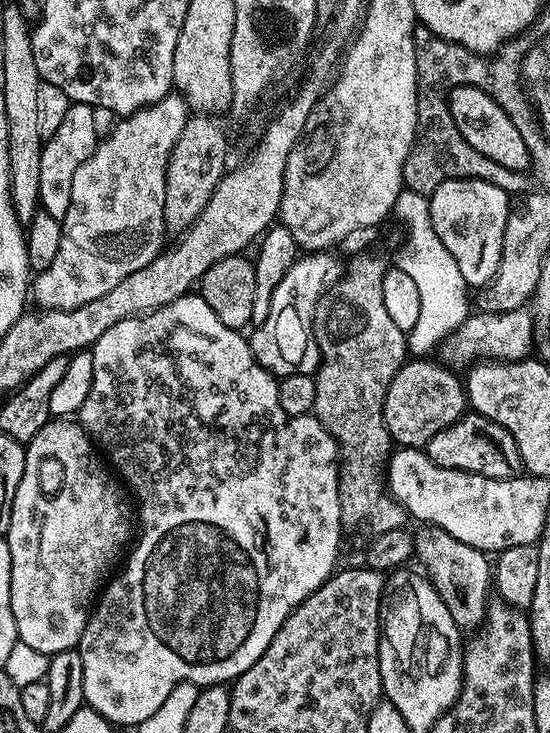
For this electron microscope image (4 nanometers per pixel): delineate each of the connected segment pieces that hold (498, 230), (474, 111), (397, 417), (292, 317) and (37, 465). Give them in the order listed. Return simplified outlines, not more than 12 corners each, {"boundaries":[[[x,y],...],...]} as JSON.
{"boundaries":[[[448,180],[428,202],[465,285],[494,278],[509,193]],[[487,89],[454,90],[448,110],[482,156],[519,174],[525,139]],[[412,358],[384,399],[393,441],[423,449],[465,415],[466,388]],[[297,257],[275,287],[254,358],[277,378],[322,363],[319,290],[339,259]],[[75,419],[27,441],[14,494],[19,643],[73,651],[134,536]]]}

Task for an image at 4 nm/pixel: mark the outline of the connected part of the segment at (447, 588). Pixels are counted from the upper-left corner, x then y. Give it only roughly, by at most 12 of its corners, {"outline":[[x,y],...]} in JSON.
{"outline":[[420,526],[415,559],[464,634],[489,611],[489,557]]}

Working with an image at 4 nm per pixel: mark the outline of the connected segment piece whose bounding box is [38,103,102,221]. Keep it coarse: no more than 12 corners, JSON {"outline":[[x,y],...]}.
{"outline":[[69,103],[47,137],[40,208],[63,221],[74,174],[102,139],[97,109]]}

